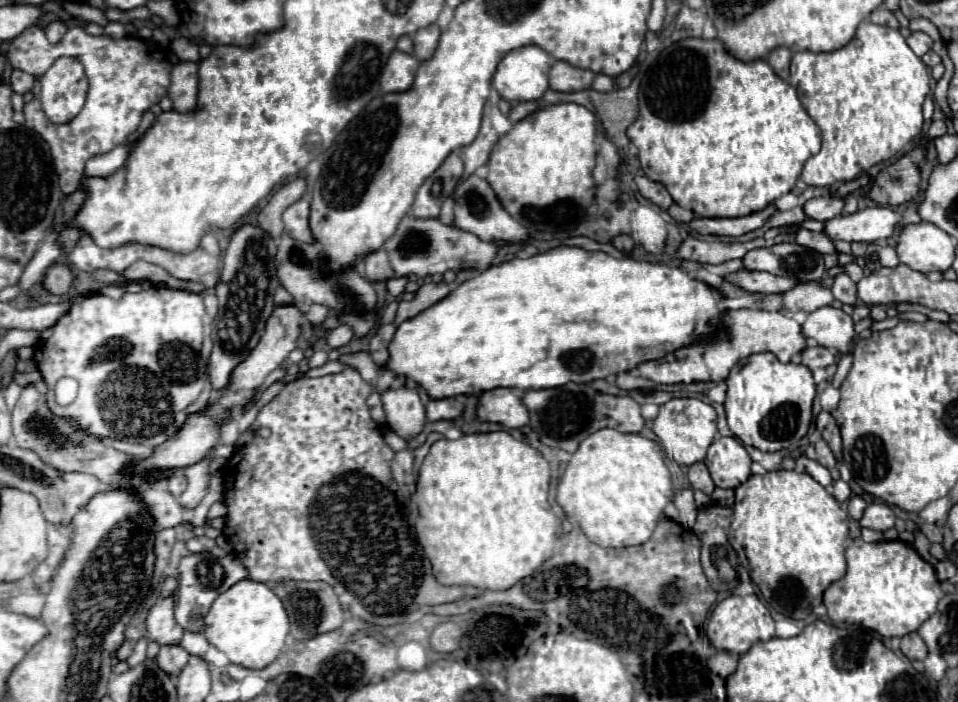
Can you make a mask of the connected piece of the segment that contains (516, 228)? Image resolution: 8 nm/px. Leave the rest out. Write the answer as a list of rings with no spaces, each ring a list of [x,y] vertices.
[[[470,175],[468,179],[464,179],[456,191],[454,191],[454,217],[456,217],[456,227],[458,229],[464,229],[468,233],[474,233],[476,237],[480,237],[482,241],[504,241],[506,245],[512,245],[512,243],[520,243],[520,241],[526,241],[532,231],[522,227],[518,221],[514,221],[506,211],[504,207],[498,203],[494,191],[490,189],[490,185],[480,179],[478,175]]]

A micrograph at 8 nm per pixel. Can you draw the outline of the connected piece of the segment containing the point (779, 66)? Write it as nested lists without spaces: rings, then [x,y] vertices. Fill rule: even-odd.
[[[778,47],[778,49],[774,49],[774,51],[770,53],[770,57],[768,57],[768,65],[776,71],[778,77],[782,77],[782,79],[786,81],[786,79],[790,77],[790,71],[788,71],[788,67],[790,67],[790,59],[792,59],[790,49],[786,49],[786,47]]]

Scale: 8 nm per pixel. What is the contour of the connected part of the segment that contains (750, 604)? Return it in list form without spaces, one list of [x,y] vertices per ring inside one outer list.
[[[730,595],[724,601],[720,601],[712,611],[706,635],[716,649],[740,655],[746,653],[752,643],[768,641],[774,637],[774,619],[770,617],[770,611],[760,603],[756,595],[746,595],[746,597]]]

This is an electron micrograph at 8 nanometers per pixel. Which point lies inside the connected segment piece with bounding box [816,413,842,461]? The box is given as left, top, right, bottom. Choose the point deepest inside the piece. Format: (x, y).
(826, 425)

